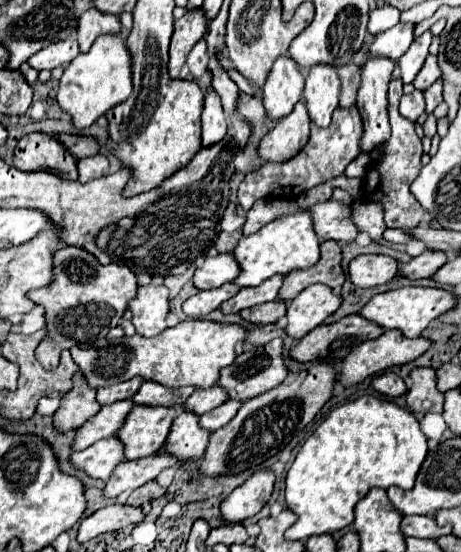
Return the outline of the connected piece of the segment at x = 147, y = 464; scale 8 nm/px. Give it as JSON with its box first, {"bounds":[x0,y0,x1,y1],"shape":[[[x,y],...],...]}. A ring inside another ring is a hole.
{"bounds":[104,452,182,498],"shape":[[[164,452],[138,458],[138,460],[126,460],[122,462],[122,466],[118,466],[118,470],[114,470],[110,480],[106,482],[104,496],[118,498],[122,492],[136,490],[138,486],[154,480],[162,470],[170,466],[178,466],[178,464],[182,464],[182,460]]]}

